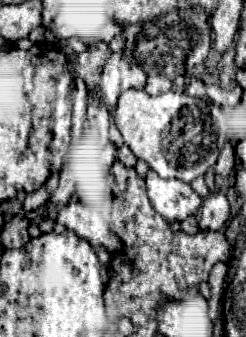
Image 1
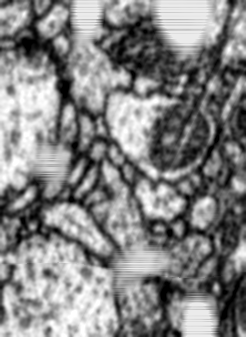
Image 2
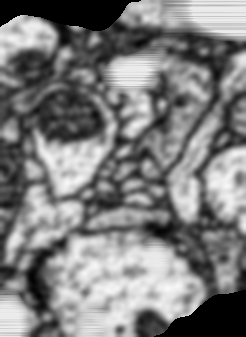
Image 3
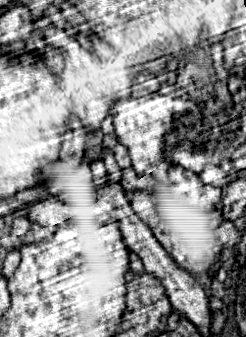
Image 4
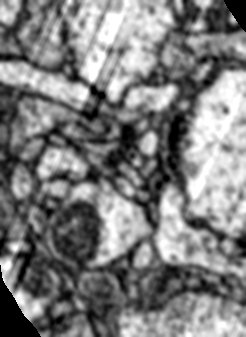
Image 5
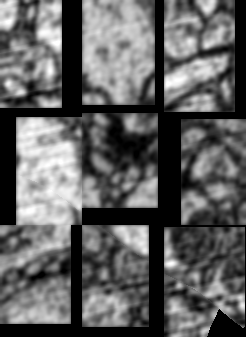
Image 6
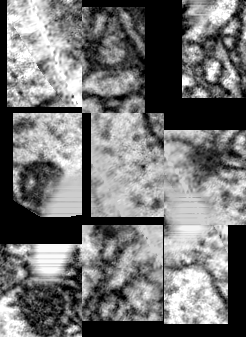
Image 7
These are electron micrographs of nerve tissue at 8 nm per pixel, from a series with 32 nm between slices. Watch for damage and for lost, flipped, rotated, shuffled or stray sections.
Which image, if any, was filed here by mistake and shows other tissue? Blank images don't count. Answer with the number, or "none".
none

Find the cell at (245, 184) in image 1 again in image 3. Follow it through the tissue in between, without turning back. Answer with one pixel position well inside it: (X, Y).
(96, 37)

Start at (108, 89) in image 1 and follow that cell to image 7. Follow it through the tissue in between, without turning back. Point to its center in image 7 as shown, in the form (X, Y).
(201, 244)

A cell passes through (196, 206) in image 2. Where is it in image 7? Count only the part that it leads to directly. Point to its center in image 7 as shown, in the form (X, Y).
(213, 70)

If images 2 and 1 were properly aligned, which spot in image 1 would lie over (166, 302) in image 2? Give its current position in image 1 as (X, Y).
(154, 302)

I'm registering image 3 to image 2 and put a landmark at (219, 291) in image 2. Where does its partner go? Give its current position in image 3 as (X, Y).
(206, 45)

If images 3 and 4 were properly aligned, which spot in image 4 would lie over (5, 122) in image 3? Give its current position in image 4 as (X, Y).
(202, 79)

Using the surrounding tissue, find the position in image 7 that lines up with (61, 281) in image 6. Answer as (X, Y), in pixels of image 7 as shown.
(32, 98)

